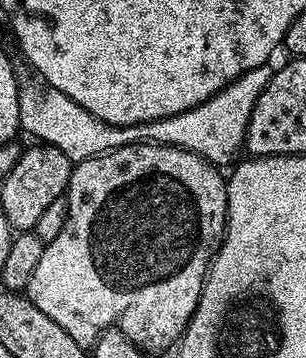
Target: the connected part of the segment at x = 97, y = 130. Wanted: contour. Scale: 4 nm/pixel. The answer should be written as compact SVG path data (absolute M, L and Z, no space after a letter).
M270 63L262 64L241 74L241 78L237 78L205 102L181 114L154 120L151 124L134 124L124 128L101 122L101 118L93 118L93 114L89 114L85 106L77 106L77 102L73 102L69 94L61 94L61 90L49 88L42 82L24 83L19 89L19 126L24 133L36 136L34 139L38 143L61 150L61 154L65 154L65 158L72 162L87 160L91 156L104 156L106 152L112 152L126 144L148 140L153 144L184 148L211 164L224 166L223 164L233 163L235 155L244 151L253 106L257 106L257 98L261 98L265 86L269 86L272 71Z

